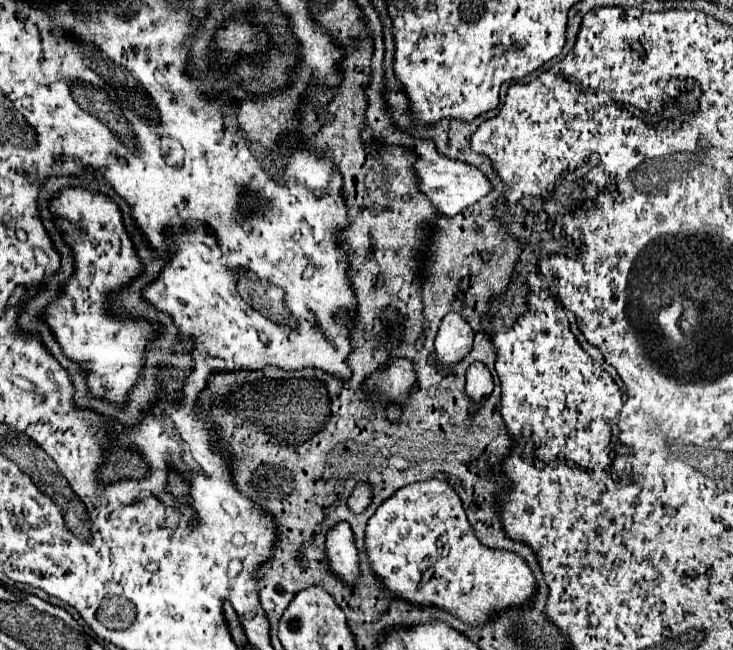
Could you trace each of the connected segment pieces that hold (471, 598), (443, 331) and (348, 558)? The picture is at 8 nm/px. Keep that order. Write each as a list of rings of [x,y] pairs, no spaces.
[[[440,480],[404,486],[394,496],[384,500],[376,514],[368,520],[364,540],[370,570],[392,598],[400,598],[416,606],[436,606],[468,622],[470,626],[480,626],[486,620],[494,618],[498,612],[514,606],[528,608],[538,590],[538,582],[532,570],[518,554],[486,548],[482,542],[478,542],[458,494],[450,484]]]
[[[456,312],[444,316],[442,326],[436,334],[436,354],[444,364],[454,364],[460,360],[460,354],[468,354],[474,342],[474,330],[470,324]]]
[[[348,522],[336,524],[326,538],[326,554],[332,572],[344,582],[356,582],[358,578],[358,552]]]

